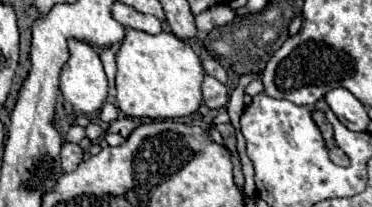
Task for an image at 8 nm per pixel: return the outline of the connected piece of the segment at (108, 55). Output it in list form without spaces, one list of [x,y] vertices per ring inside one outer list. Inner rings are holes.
[[[103,48],[99,56],[101,56],[101,62],[105,66],[105,72],[107,72],[107,78],[109,78],[111,96],[113,96],[113,84],[115,84],[115,52],[113,52],[113,48]]]

